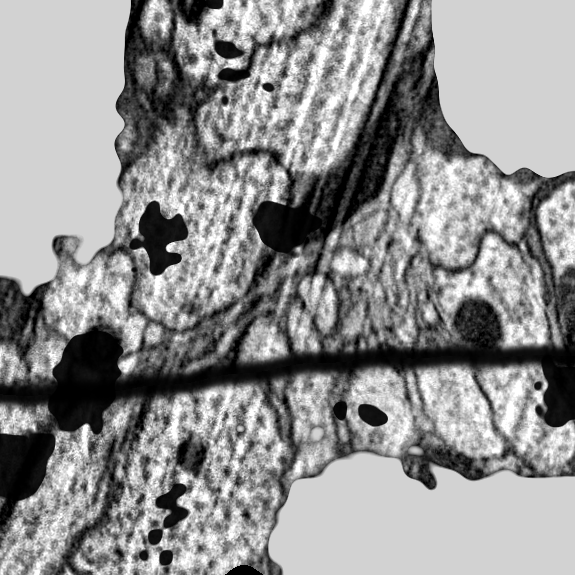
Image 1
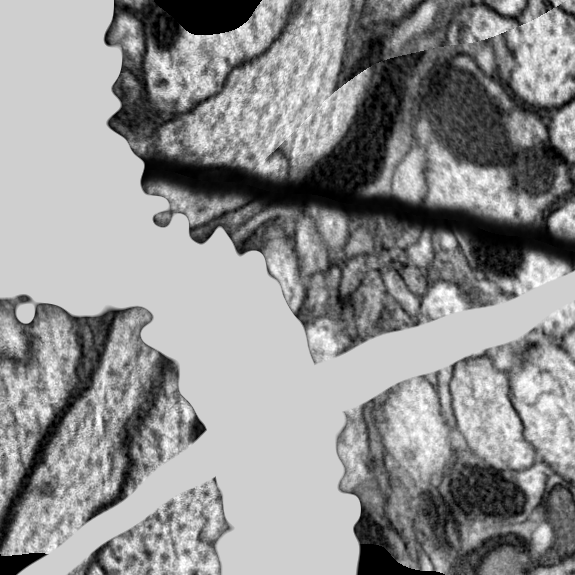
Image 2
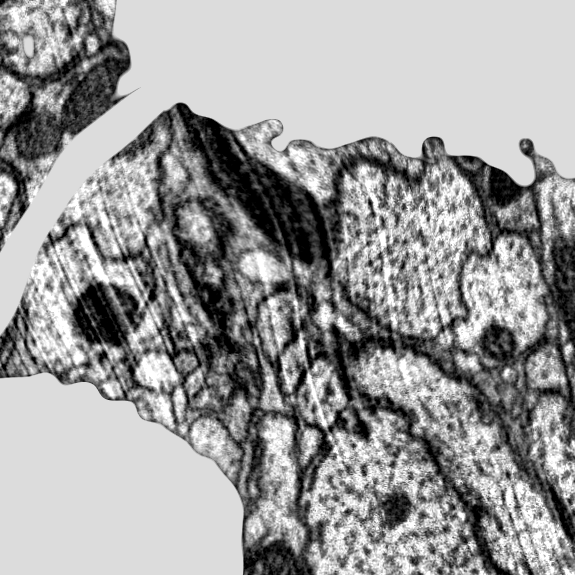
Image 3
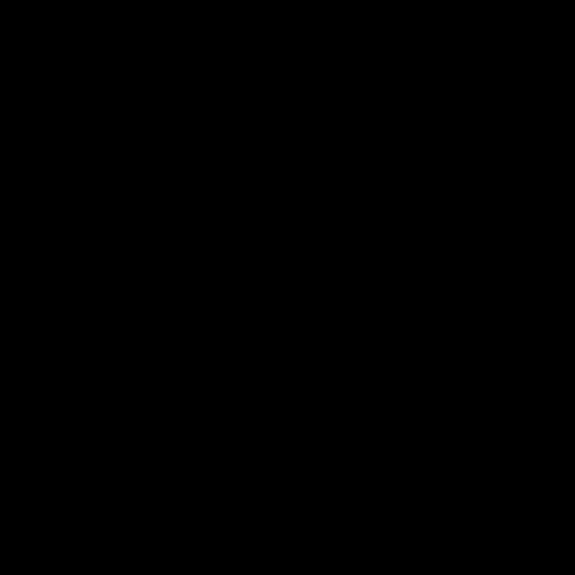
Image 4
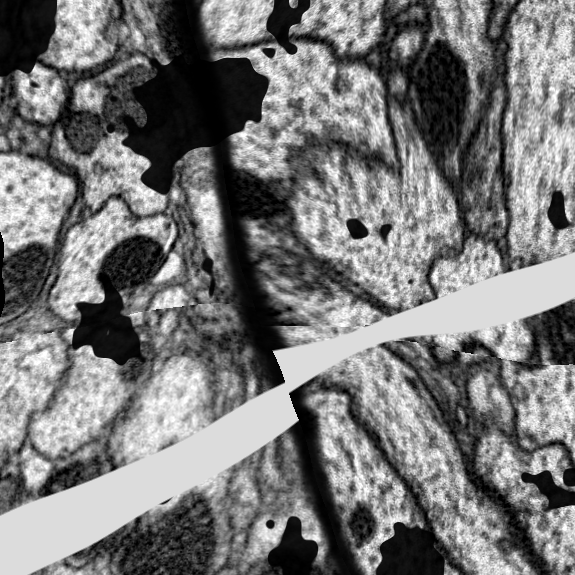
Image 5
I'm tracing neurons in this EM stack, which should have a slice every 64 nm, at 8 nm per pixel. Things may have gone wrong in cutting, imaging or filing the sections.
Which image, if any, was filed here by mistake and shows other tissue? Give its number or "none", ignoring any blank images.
none

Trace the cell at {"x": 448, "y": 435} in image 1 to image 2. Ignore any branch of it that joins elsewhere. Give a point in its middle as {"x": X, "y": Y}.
{"x": 480, "y": 394}

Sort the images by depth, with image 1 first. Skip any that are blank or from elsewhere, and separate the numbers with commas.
1, 2, 3, 5

